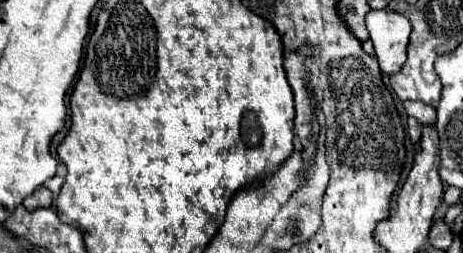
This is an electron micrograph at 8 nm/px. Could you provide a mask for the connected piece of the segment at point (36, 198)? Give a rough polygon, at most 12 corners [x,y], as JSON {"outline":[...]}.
{"outline":[[38,187],[22,203],[26,209],[52,207],[52,193]]}

